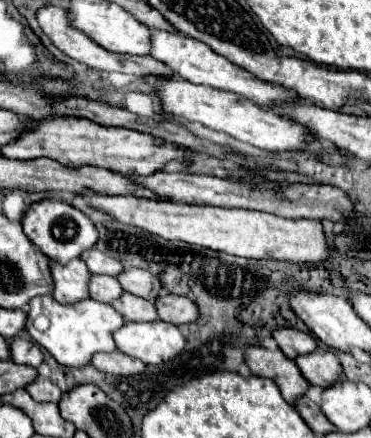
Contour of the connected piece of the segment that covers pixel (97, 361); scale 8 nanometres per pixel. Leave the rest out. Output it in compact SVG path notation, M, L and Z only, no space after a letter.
M121 351L97 353L97 355L93 355L91 363L99 371L105 371L105 373L111 373L111 375L119 375L119 377L133 377L133 375L139 375L139 373L143 373L147 369L145 363L141 363L135 357L123 355Z

